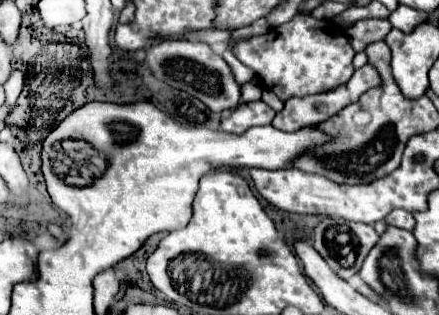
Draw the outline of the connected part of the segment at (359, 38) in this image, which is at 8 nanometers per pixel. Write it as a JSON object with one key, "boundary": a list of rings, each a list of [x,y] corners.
{"boundary":[[[367,19],[353,23],[349,29],[345,29],[347,39],[355,51],[363,51],[369,43],[381,41],[391,31],[391,23],[387,19]]]}

